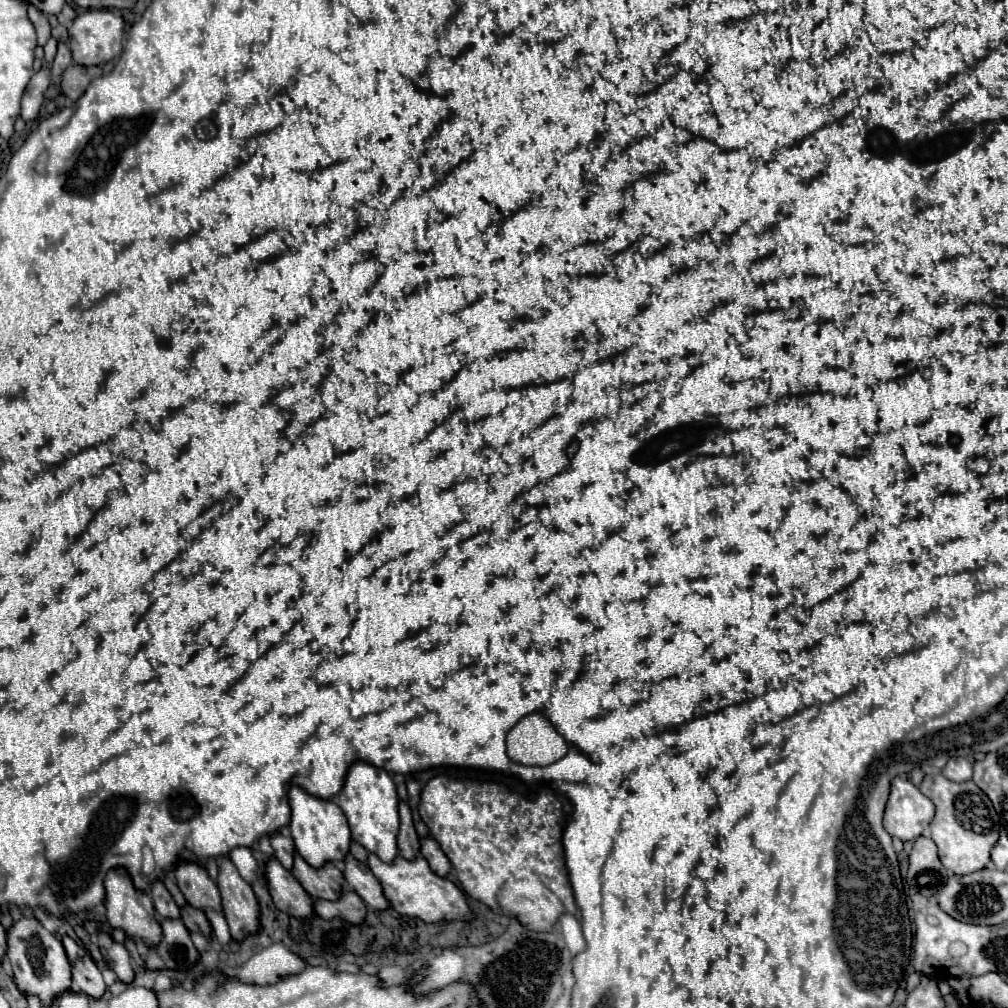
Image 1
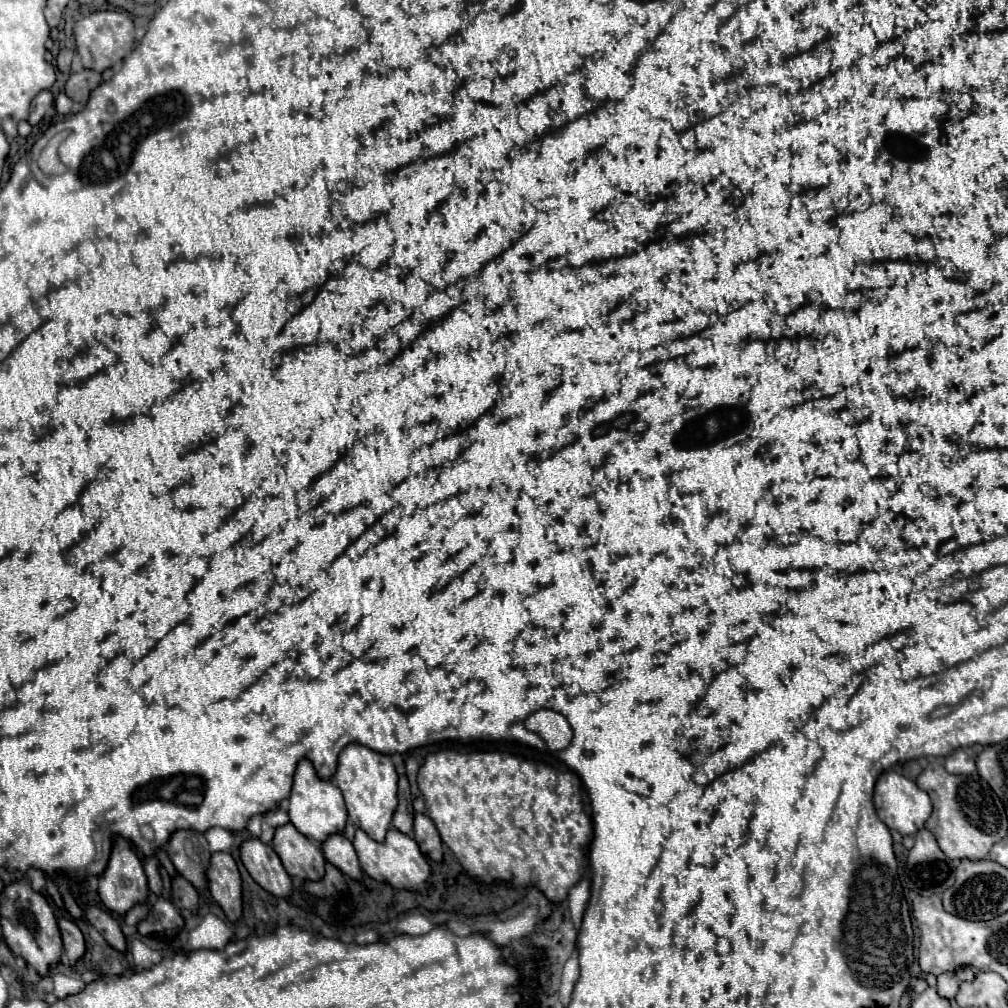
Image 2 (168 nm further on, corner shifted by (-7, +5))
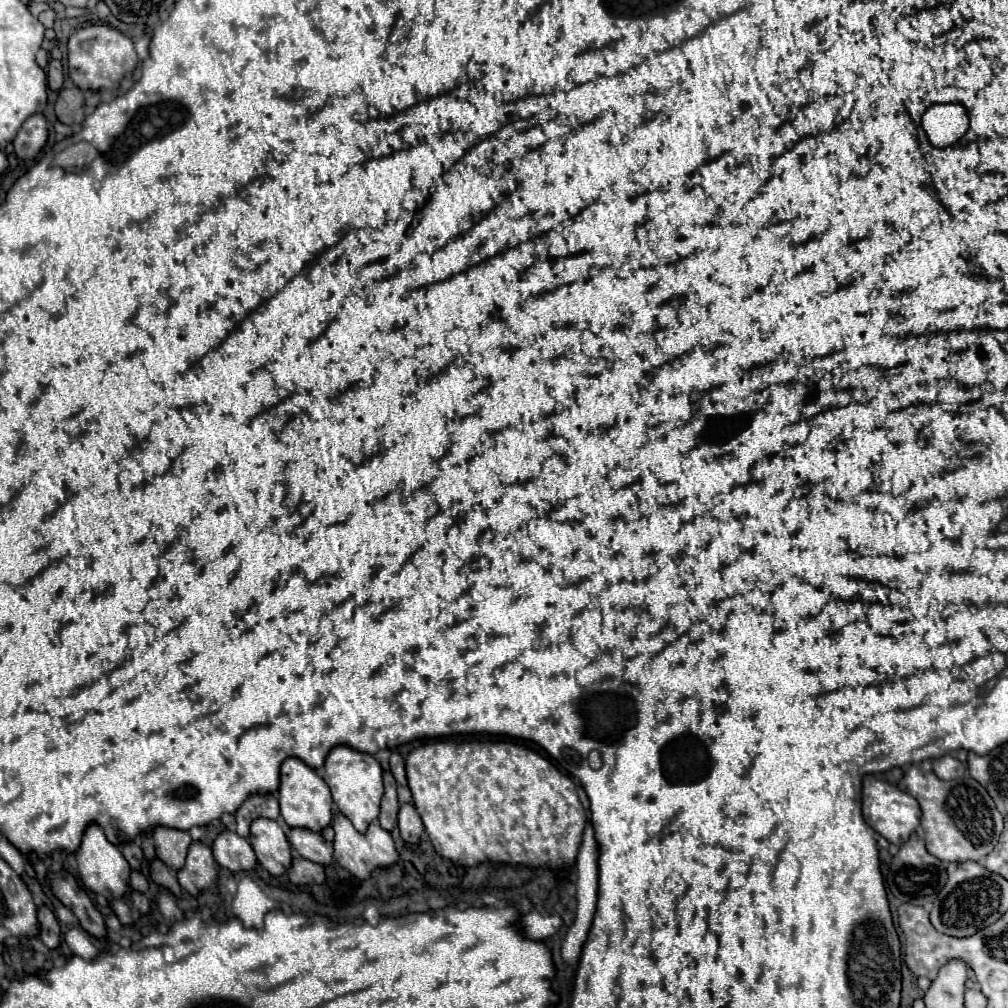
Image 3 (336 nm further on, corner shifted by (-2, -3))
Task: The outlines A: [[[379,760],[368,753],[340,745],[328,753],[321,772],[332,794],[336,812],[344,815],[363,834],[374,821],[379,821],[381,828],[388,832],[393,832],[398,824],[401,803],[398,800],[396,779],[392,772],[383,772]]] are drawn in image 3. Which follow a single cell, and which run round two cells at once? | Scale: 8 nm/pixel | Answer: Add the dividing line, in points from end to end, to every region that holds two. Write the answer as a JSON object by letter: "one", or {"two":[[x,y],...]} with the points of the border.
{"A":{"two":[[383,772],[382,783],[384,790],[379,804],[377,820]]}}

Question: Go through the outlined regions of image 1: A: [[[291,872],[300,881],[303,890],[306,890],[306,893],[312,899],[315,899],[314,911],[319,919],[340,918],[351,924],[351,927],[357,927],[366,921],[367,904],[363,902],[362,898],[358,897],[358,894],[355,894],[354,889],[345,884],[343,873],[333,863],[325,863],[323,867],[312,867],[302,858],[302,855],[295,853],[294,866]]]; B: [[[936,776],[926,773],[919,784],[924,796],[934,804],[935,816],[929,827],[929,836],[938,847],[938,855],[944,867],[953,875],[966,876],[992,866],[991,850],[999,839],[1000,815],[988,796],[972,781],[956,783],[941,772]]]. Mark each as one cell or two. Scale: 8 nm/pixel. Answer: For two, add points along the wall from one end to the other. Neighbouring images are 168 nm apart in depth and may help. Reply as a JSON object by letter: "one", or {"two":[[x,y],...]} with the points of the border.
{"A":{"two":[[344,883],[341,888],[341,895],[337,899],[315,900]]},"B":"one"}

